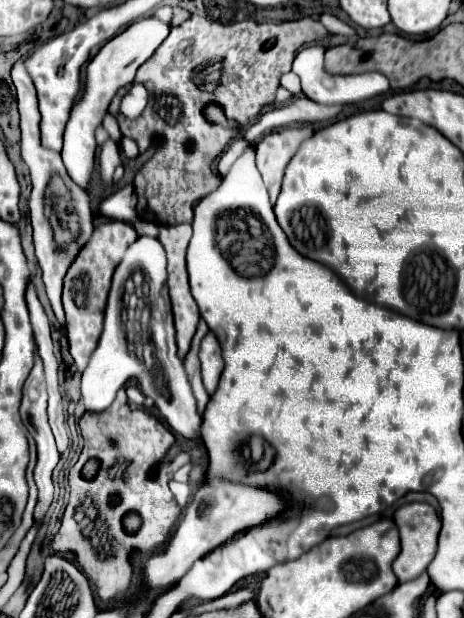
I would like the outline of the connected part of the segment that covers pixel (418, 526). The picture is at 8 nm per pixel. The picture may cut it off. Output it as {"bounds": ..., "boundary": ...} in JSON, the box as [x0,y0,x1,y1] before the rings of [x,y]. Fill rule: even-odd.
{"bounds":[392,503,442,583],"boundary":[[[408,503],[408,505],[402,505],[400,509],[394,511],[394,523],[400,529],[402,549],[400,549],[400,555],[396,557],[392,567],[394,567],[394,573],[396,573],[398,581],[406,583],[410,579],[416,579],[422,571],[426,571],[428,563],[434,559],[438,531],[440,531],[442,525],[440,525],[440,519],[438,519],[434,507],[428,505],[428,503]]]}

